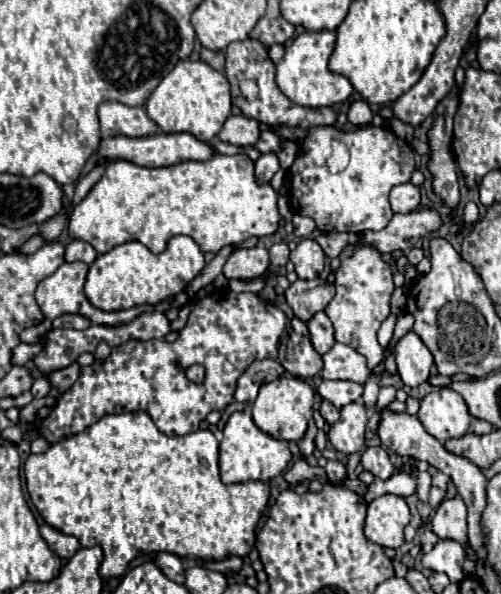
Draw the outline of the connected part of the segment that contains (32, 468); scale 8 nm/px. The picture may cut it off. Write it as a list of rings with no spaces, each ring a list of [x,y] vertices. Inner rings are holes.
[[[144,411],[122,413],[122,415],[104,415],[92,427],[88,427],[88,431],[84,431],[80,435],[74,435],[74,437],[68,437],[68,439],[62,439],[56,445],[50,445],[48,451],[42,453],[42,455],[30,455],[28,461],[26,461],[26,469],[24,469],[30,499],[32,499],[34,507],[38,509],[38,513],[42,515],[42,519],[50,527],[54,527],[54,529],[58,529],[66,535],[76,537],[82,547],[94,547],[94,545],[102,547],[102,551],[104,551],[104,561],[102,561],[102,567],[100,567],[102,577],[120,577],[122,573],[128,571],[130,561],[134,561],[138,557],[144,557],[144,555],[150,555],[150,553],[158,553],[158,551],[168,551],[168,553],[178,555],[180,559],[186,559],[186,561],[222,561],[222,559],[232,557],[232,555],[246,557],[254,547],[256,527],[258,527],[258,521],[260,521],[260,517],[262,517],[262,513],[268,505],[270,487],[262,481],[224,485],[220,481],[219,472],[219,443],[208,429],[188,433],[188,435],[182,435],[182,437],[176,437],[176,435],[168,437],[168,435],[164,435],[156,429],[154,421]]]

